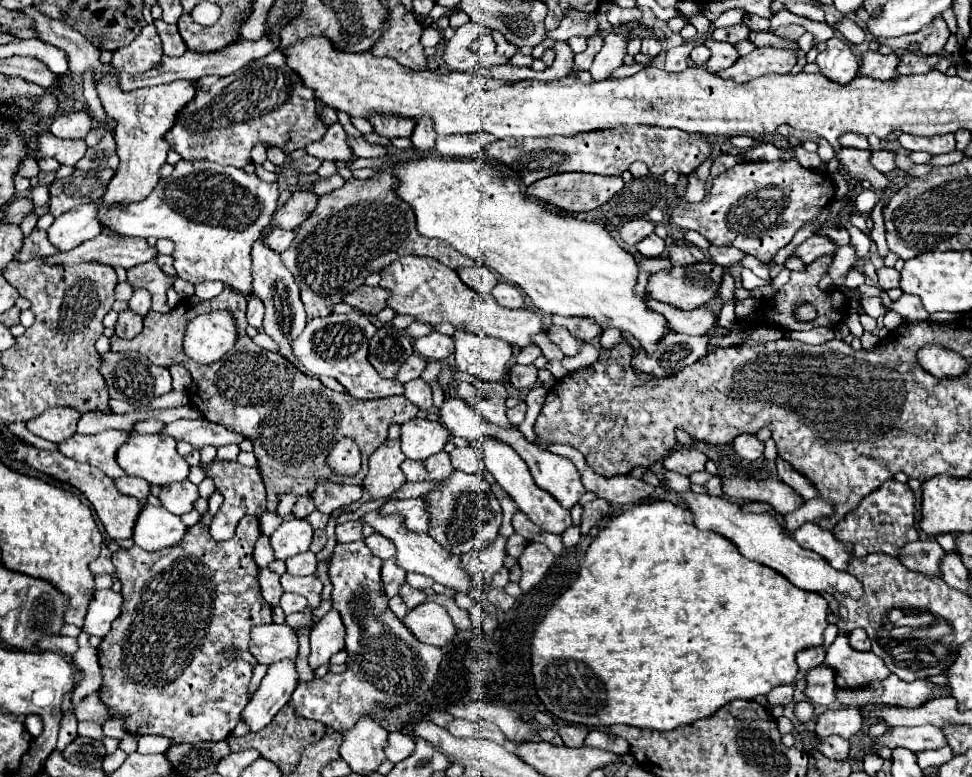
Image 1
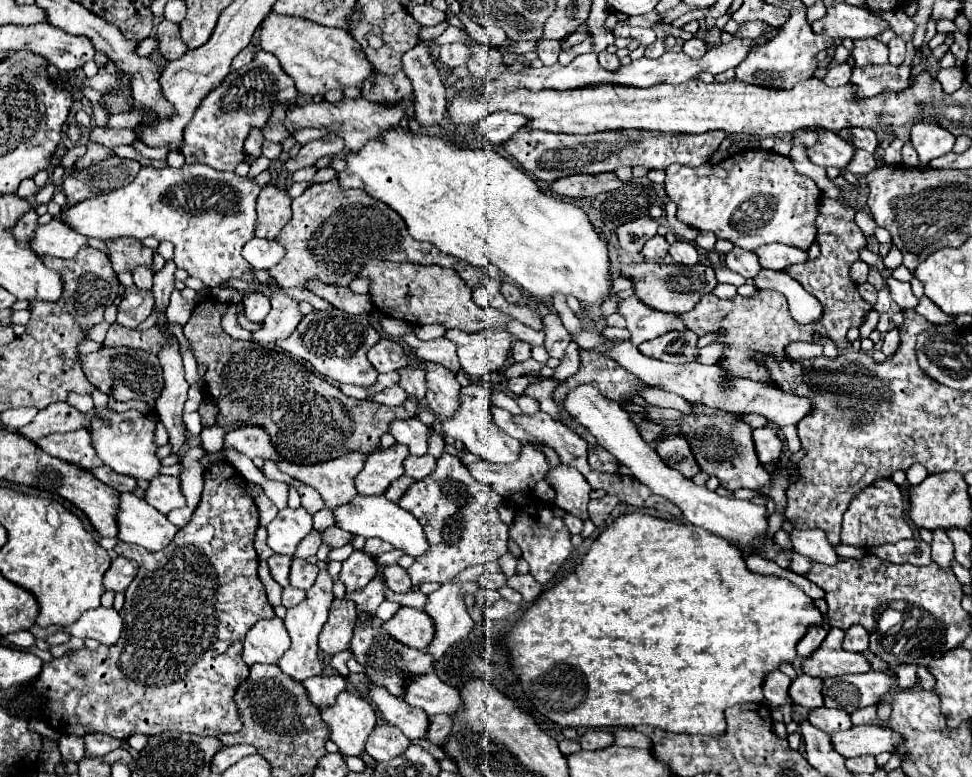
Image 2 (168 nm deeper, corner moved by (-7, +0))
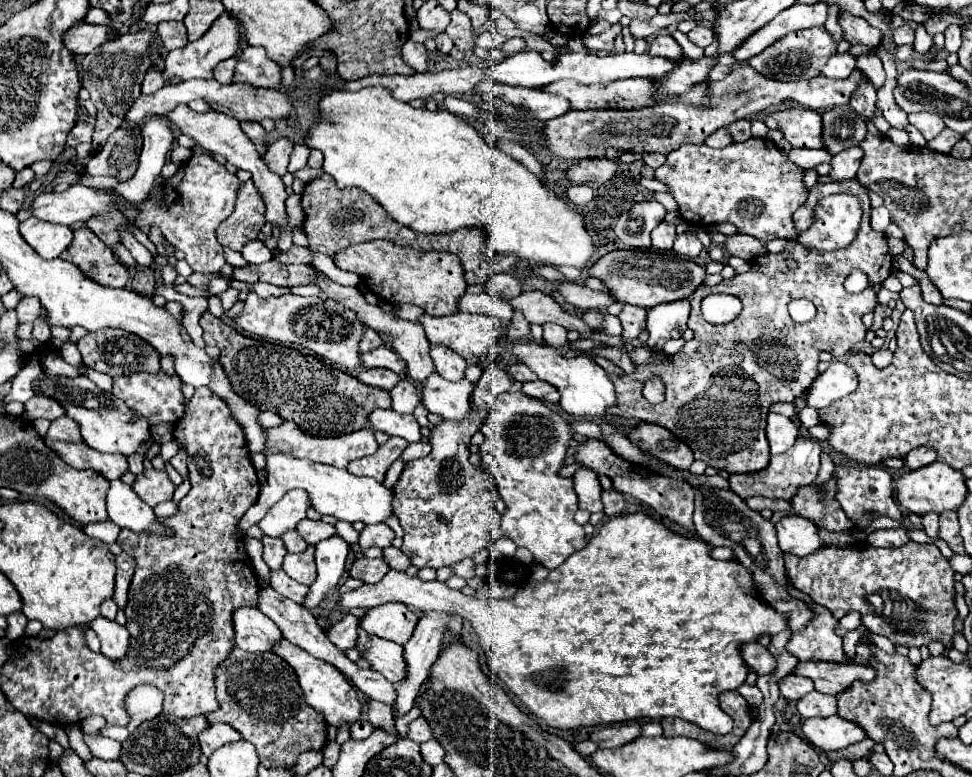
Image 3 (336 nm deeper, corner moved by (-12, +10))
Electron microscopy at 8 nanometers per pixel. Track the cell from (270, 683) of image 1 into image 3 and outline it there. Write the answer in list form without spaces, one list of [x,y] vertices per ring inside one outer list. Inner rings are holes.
[[[340,535],[328,537],[316,545],[318,579],[314,581],[306,597],[306,603],[304,603],[306,609],[316,611],[318,605],[324,601],[326,593],[338,589],[338,579],[344,571],[346,555],[348,555],[348,543]]]

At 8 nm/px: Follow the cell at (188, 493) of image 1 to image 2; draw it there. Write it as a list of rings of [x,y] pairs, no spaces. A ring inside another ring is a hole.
[[[159,475],[149,483],[149,489],[145,491],[145,501],[161,513],[169,513],[187,505],[181,491],[181,479],[171,475]]]

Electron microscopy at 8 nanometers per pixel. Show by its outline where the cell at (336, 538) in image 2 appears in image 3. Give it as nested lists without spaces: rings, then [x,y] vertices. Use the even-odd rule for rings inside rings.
[[[310,519],[300,521],[300,525],[296,525],[296,531],[304,537],[304,541],[308,541],[308,545],[316,545],[318,541],[336,535],[334,525],[328,525],[324,521],[310,521]]]

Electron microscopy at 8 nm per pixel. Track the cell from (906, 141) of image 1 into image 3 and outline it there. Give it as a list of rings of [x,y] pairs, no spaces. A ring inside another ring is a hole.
[[[914,113],[914,115],[908,115],[908,123],[914,125],[924,135],[926,141],[932,141],[946,127],[944,121],[938,115],[932,115],[932,113]]]

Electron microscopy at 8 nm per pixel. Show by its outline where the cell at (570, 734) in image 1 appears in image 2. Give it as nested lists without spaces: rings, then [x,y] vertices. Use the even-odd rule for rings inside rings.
[[[589,729],[585,735],[579,737],[581,749],[603,749],[613,743],[613,733],[605,729]]]

